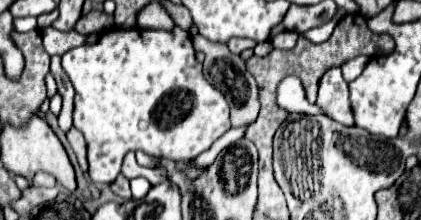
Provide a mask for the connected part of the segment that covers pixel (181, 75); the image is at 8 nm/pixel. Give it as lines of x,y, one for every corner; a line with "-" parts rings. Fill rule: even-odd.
178,26
170,32
110,28
96,44
68,50
62,56
62,68
76,90
74,126
84,134
88,146
88,174
98,184
110,184
118,176
122,158
130,150
144,150
156,158
194,160
230,128
230,108
224,94
206,82
202,64
194,56
190,34

